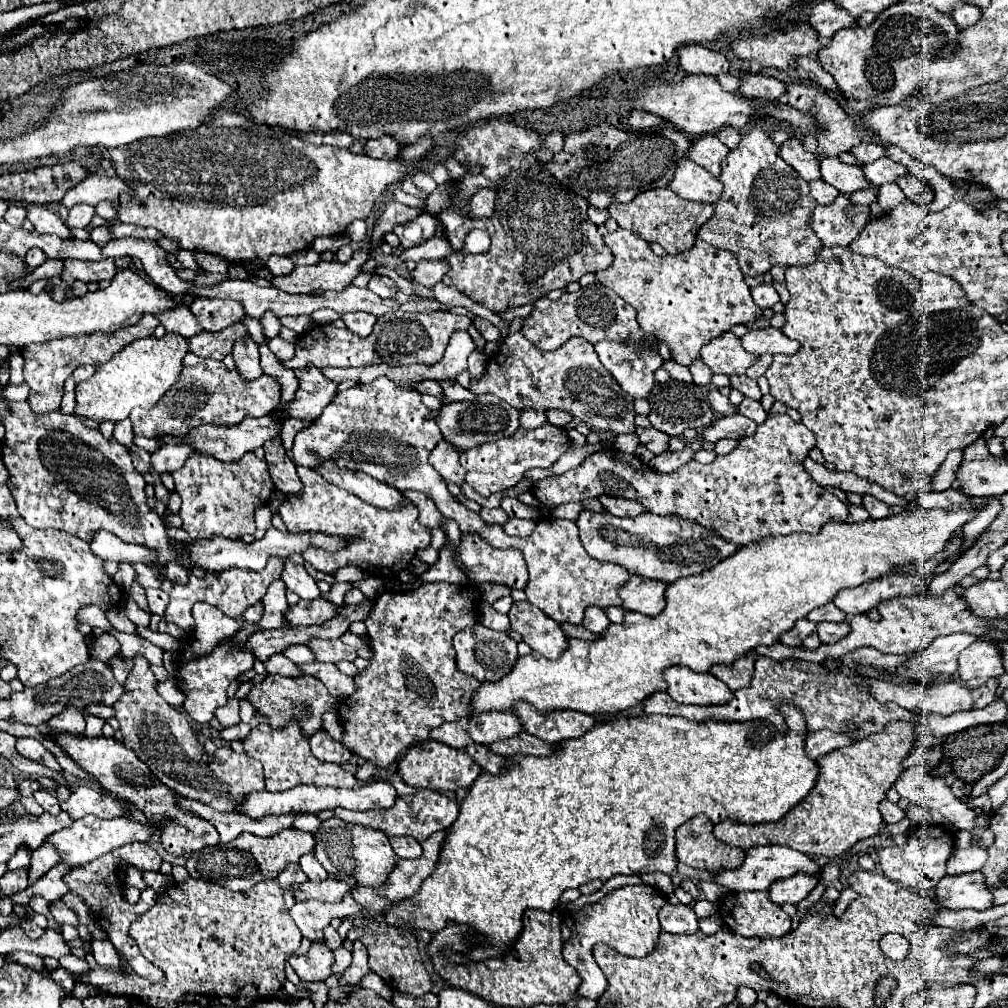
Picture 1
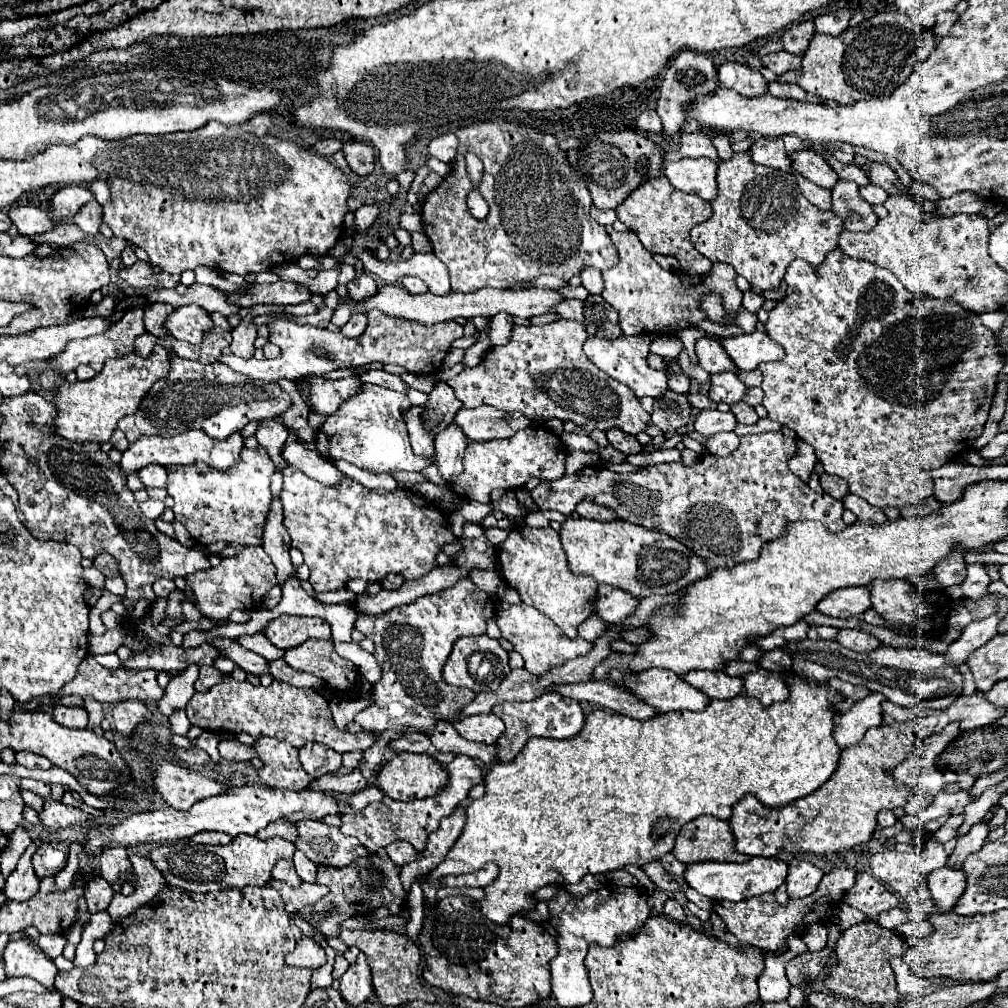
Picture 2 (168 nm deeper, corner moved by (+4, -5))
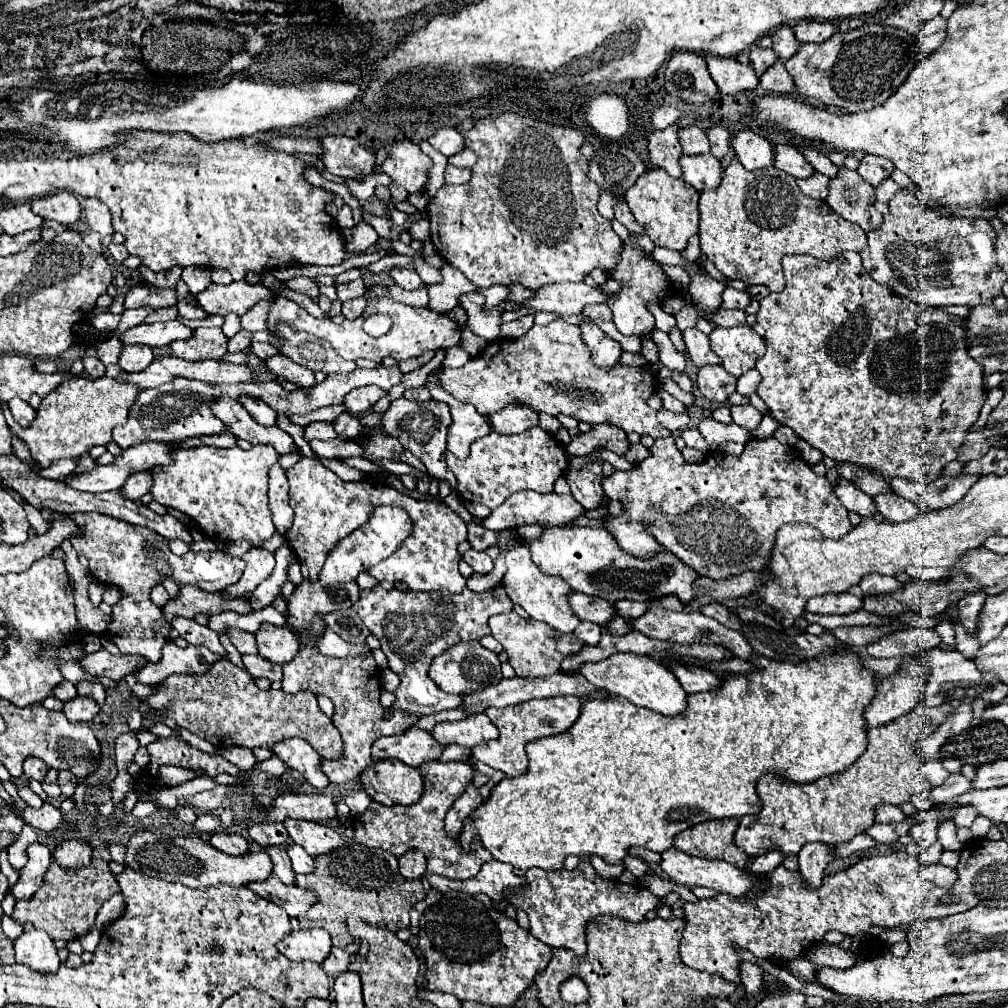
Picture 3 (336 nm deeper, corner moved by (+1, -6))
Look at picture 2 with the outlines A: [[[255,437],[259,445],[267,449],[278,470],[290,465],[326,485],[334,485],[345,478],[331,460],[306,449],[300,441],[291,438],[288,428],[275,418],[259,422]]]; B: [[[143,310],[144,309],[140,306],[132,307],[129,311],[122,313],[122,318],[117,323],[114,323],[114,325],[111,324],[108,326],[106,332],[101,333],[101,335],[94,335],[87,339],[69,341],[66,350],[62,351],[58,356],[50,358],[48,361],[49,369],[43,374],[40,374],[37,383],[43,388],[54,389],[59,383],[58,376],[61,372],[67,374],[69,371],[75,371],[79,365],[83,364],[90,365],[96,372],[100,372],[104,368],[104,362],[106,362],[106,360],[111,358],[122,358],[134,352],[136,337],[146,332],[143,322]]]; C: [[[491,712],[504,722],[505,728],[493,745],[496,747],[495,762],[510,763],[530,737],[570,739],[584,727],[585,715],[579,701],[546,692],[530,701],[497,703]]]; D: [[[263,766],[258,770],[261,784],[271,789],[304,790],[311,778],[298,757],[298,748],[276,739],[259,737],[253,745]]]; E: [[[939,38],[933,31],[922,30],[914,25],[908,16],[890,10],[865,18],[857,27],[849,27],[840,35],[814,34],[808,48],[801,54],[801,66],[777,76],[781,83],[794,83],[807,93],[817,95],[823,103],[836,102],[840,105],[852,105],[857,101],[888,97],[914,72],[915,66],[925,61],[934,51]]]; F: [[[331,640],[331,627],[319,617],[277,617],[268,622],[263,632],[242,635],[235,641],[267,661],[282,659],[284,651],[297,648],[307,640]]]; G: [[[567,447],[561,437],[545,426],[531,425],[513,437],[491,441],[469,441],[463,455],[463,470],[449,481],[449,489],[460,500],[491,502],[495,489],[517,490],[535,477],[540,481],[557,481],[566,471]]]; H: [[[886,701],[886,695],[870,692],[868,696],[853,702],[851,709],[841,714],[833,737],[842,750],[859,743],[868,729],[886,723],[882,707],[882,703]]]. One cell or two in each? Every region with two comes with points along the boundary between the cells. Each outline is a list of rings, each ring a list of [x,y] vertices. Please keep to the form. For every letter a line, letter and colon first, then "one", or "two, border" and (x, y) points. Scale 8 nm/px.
A: two, border (291, 438), (281, 449), (281, 456), (287, 464)
B: one
C: one
D: one
E: one
F: two, border (263, 632), (262, 634), (271, 644), (283, 651)
G: one
H: one

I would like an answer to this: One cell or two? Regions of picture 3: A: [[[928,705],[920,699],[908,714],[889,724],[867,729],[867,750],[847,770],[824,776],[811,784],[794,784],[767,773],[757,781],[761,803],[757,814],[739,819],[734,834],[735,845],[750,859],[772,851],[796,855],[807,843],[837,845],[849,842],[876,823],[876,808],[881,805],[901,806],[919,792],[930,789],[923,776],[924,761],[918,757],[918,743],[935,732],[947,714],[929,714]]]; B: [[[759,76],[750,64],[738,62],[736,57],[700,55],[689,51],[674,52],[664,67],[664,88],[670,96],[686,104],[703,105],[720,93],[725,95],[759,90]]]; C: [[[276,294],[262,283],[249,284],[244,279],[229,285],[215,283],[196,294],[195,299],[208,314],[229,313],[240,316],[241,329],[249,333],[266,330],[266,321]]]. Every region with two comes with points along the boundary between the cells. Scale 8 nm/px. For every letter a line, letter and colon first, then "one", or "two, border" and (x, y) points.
A: one
B: two, border (705, 56), (710, 78), (720, 92)
C: two, border (271, 302), (267, 299), (261, 300), (252, 305), (240, 317)

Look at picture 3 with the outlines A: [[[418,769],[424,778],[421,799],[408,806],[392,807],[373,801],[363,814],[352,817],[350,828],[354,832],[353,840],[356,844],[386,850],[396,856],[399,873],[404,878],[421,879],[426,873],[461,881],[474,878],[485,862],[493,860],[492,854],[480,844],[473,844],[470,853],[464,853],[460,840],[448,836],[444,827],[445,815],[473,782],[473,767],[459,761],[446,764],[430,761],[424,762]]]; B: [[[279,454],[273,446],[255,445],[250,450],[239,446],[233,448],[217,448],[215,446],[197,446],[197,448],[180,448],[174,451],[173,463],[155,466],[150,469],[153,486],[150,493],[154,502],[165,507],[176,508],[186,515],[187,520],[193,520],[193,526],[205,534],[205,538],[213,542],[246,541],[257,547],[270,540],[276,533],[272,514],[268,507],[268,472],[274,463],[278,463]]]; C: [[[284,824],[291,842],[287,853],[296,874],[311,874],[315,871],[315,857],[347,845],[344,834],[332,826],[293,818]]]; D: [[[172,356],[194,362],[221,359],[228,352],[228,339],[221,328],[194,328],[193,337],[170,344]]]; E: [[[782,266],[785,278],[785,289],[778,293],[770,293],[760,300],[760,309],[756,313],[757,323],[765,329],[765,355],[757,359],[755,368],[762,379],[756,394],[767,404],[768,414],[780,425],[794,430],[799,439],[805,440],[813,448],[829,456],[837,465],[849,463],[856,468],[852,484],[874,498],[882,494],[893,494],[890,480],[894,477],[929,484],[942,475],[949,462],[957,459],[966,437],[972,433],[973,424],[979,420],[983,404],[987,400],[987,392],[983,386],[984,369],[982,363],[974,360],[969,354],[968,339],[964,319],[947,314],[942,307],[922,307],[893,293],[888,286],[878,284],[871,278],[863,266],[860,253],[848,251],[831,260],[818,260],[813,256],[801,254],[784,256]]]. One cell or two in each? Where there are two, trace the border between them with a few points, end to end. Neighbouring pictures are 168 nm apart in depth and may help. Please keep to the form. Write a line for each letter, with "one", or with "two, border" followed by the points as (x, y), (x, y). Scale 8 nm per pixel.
A: two, border (399, 858), (408, 849), (418, 849), (424, 855), (426, 872)
B: one
C: two, border (290, 843), (300, 845), (313, 858)
D: one
E: one

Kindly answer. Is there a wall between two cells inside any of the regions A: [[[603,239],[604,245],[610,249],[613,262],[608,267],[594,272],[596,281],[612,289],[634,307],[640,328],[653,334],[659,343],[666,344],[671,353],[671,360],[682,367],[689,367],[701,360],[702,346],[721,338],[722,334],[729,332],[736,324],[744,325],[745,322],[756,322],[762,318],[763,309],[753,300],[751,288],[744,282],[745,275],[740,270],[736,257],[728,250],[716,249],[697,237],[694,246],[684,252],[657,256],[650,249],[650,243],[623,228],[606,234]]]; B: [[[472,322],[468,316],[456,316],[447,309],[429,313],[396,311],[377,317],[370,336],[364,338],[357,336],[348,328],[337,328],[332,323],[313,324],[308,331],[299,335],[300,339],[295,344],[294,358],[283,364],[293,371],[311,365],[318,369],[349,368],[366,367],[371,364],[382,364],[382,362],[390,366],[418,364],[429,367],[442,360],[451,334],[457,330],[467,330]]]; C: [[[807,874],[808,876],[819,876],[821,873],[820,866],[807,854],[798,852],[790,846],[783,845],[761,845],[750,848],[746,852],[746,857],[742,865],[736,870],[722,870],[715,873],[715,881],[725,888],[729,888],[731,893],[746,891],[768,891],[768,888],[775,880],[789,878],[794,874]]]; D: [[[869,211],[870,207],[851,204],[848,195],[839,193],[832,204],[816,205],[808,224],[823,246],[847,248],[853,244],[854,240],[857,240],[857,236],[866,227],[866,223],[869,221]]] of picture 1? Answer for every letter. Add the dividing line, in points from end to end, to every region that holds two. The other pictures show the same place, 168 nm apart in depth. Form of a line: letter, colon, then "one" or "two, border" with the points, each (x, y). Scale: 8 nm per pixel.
A: one
B: one
C: one
D: one

